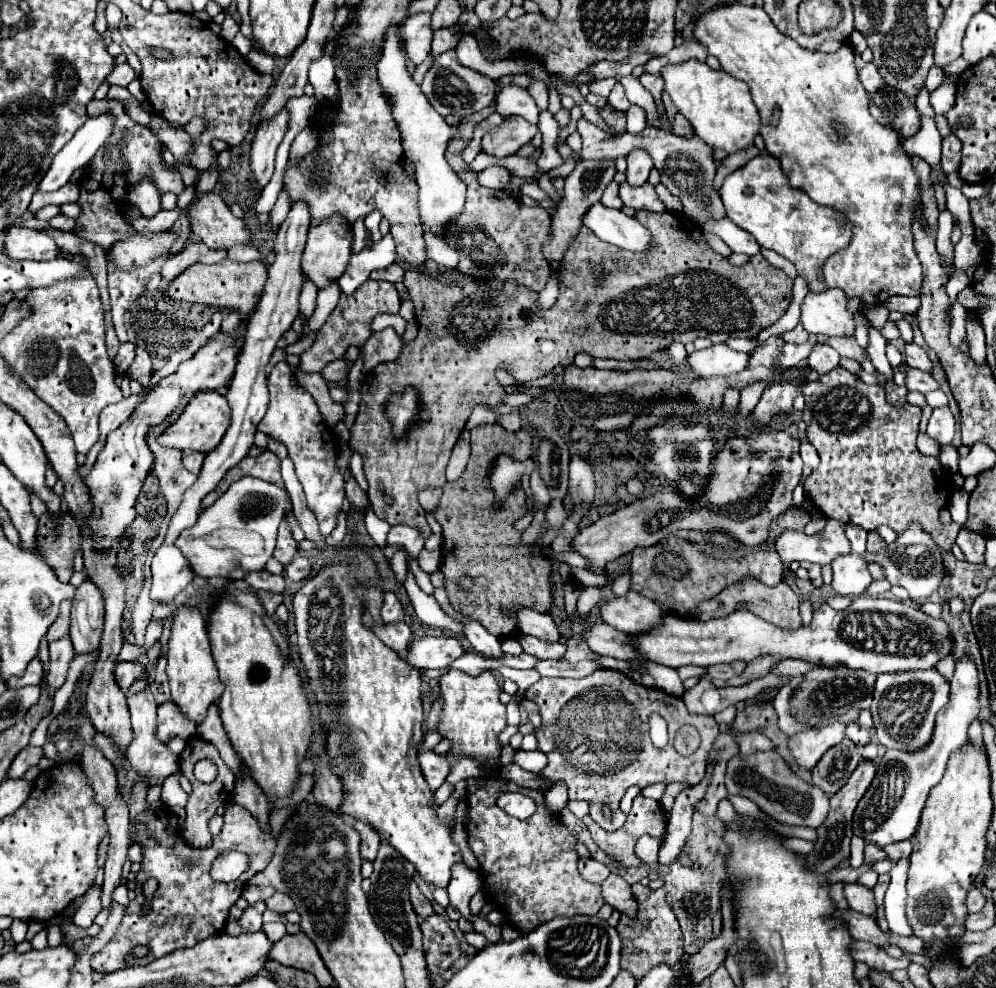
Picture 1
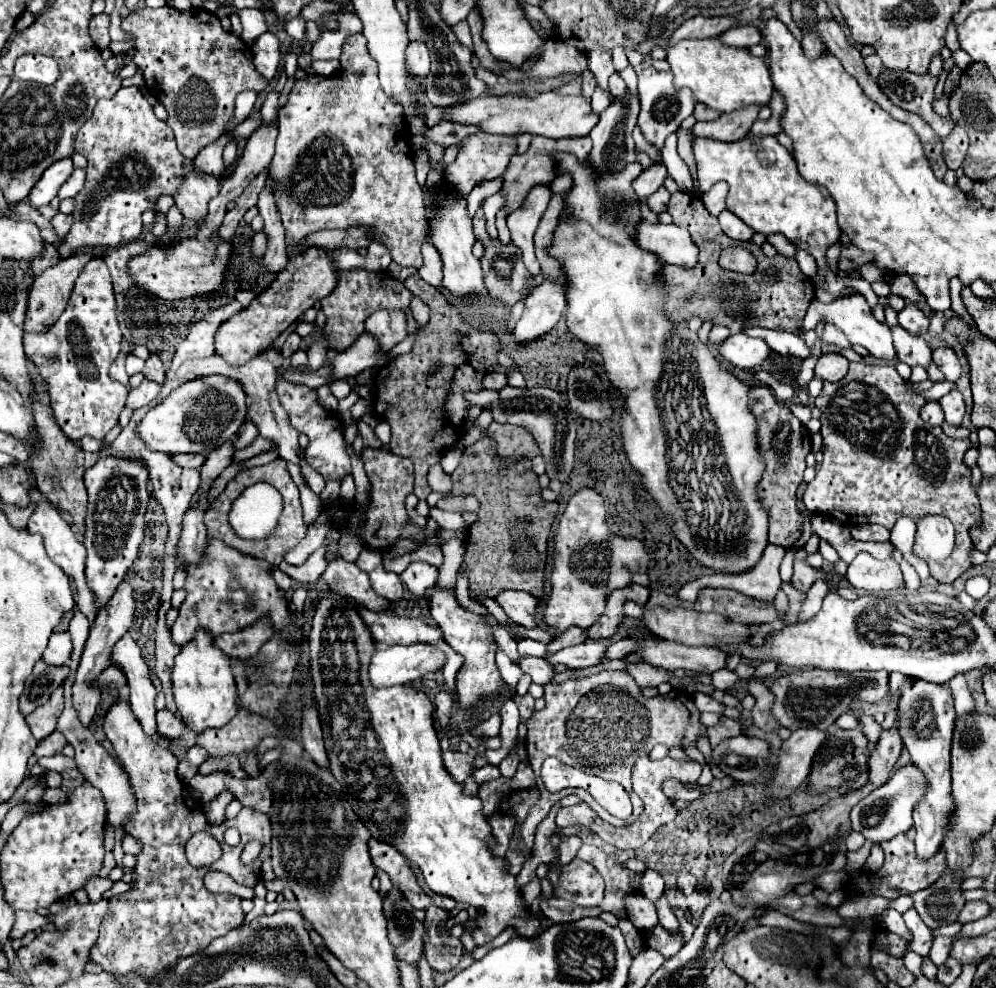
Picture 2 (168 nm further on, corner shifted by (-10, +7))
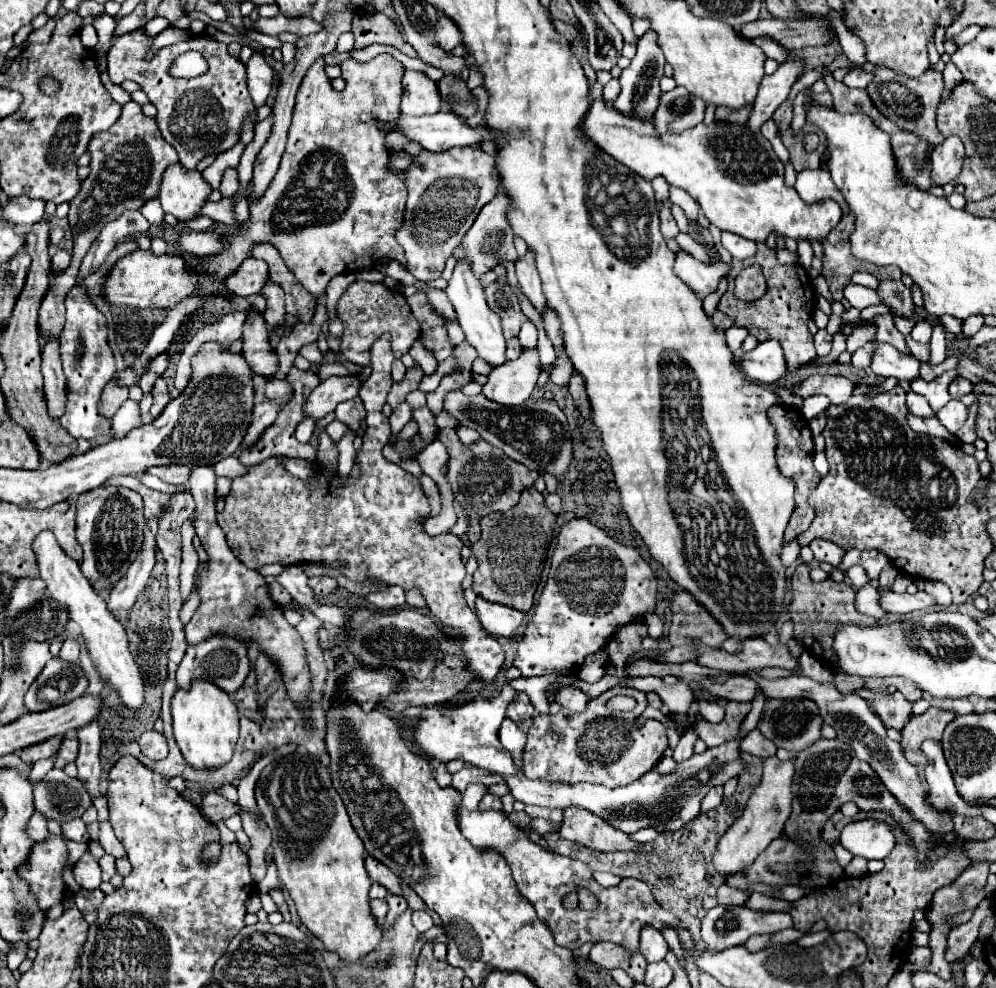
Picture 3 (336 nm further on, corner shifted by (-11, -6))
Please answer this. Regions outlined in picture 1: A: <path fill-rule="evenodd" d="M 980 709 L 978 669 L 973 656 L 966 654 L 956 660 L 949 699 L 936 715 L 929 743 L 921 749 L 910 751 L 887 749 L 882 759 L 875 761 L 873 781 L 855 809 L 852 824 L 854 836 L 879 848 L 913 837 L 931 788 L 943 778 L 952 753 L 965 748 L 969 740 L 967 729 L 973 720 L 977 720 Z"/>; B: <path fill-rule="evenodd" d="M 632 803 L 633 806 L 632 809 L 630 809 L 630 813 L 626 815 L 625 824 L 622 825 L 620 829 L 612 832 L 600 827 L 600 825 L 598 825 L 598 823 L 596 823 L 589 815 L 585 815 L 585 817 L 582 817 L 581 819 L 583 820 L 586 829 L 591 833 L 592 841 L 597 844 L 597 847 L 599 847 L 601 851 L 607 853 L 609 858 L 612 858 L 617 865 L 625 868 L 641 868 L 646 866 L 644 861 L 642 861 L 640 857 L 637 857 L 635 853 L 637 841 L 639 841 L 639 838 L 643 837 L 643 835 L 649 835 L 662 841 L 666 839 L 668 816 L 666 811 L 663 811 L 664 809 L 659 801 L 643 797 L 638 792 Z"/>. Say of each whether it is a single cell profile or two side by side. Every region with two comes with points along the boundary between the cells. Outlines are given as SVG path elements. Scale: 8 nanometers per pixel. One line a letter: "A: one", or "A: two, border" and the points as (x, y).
A: one
B: one

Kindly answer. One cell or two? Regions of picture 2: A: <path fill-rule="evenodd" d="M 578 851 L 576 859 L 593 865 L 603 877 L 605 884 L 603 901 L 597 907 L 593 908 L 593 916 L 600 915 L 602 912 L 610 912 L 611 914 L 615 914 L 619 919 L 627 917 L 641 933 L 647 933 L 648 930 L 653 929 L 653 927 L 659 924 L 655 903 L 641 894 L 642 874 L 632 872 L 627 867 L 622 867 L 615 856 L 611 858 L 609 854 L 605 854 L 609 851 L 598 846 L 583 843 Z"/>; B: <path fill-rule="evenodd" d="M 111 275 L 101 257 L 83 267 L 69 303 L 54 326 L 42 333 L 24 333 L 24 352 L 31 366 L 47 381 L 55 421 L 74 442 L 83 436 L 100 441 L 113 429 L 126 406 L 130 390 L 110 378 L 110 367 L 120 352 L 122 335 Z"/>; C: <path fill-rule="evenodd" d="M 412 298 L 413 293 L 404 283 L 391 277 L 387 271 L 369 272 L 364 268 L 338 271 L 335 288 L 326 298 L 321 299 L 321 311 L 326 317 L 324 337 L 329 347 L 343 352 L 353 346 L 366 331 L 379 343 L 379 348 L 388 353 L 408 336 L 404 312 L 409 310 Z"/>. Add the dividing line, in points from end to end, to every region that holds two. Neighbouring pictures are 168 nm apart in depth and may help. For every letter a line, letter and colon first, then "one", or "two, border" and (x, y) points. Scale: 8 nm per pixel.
A: two, border (640, 894), (628, 894), (623, 899), (627, 916)
B: one
C: two, border (403, 312), (398, 309), (378, 309), (364, 322), (366, 330)

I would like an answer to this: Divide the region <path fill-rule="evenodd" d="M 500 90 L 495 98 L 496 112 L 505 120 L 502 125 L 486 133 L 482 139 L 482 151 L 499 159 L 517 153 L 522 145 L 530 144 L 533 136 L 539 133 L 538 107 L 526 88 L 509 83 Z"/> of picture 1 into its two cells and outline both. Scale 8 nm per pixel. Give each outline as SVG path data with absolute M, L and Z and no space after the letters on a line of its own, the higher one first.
M509 83L496 94L496 112L503 118L524 117L531 124L538 124L538 107L526 88Z
M509 116L505 118L503 124L486 133L482 139L482 151L498 157L499 159L517 153L522 145L531 143L534 135L539 133L538 124L531 124L524 117Z

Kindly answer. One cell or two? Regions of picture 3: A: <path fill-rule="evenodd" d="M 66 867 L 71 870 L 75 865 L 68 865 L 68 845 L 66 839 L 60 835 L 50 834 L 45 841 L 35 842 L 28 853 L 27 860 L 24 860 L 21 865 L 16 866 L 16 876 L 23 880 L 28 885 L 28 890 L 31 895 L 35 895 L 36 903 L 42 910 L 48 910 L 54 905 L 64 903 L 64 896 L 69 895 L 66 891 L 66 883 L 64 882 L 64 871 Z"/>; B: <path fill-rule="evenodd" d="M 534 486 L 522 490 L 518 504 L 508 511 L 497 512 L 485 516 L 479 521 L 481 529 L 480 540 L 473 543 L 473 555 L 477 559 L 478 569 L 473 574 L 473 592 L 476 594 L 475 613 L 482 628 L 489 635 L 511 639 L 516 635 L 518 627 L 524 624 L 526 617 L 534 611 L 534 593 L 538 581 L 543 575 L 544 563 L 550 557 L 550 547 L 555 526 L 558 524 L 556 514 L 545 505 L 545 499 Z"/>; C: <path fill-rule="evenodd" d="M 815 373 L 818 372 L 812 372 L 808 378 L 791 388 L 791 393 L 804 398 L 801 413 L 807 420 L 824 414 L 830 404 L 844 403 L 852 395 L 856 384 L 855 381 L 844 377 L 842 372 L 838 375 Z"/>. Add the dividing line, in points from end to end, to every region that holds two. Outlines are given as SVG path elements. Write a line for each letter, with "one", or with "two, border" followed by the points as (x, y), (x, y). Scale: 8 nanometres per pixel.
A: one
B: two, border (477, 597), (507, 604), (526, 616)
C: two, border (804, 398), (820, 393), (831, 403)

